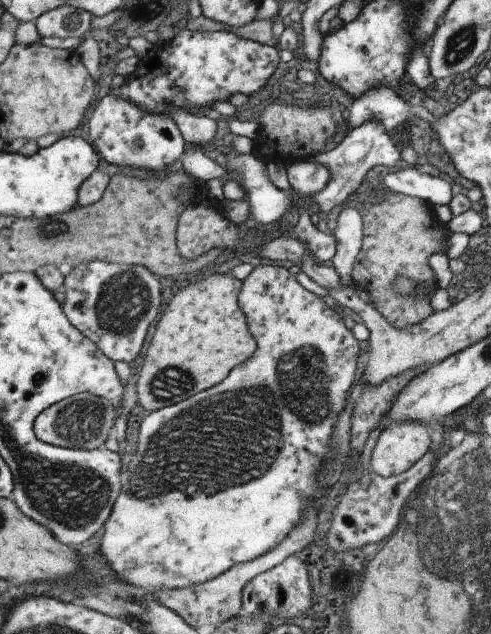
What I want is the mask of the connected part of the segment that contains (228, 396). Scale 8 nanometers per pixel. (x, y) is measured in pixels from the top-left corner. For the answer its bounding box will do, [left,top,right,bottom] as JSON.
[102,265,431,594]

